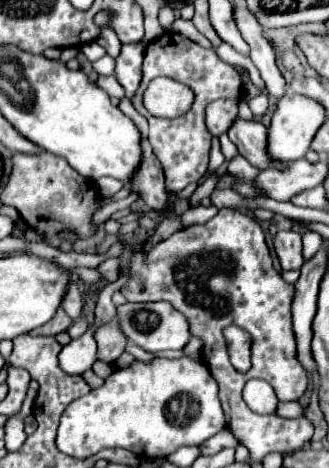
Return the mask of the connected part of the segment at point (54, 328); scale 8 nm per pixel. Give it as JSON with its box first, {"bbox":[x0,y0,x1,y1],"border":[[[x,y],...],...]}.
{"bbox":[29,309,73,337],"border":[[[57,309],[55,317],[51,321],[47,321],[47,325],[41,325],[39,329],[33,329],[29,335],[43,335],[43,337],[57,335],[61,331],[67,331],[71,327],[71,323],[73,323],[73,319],[63,309]]]}

